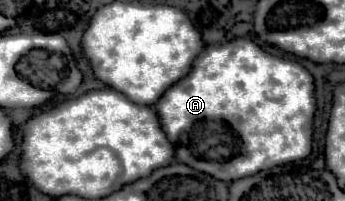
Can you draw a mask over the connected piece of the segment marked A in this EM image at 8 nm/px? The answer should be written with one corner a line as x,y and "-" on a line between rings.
235,38
235,40
231,40
227,44
221,44
221,46
207,46
199,54
199,58
195,60
191,72
183,80
179,80
175,86
171,86
171,90
167,90
167,94
163,94
163,98
157,102
155,110
161,118
161,126
167,132
171,144
177,148
177,160
191,166
191,168
195,168
195,170
199,170
199,172
211,174
213,178
219,178
223,182
239,180
239,178
257,174
259,170
271,170
271,166
283,166
287,162
303,160
313,150
313,118
315,118
317,102
315,102
315,82
313,82
311,72
295,60
265,52
259,44
255,44
253,40
247,40
247,38

